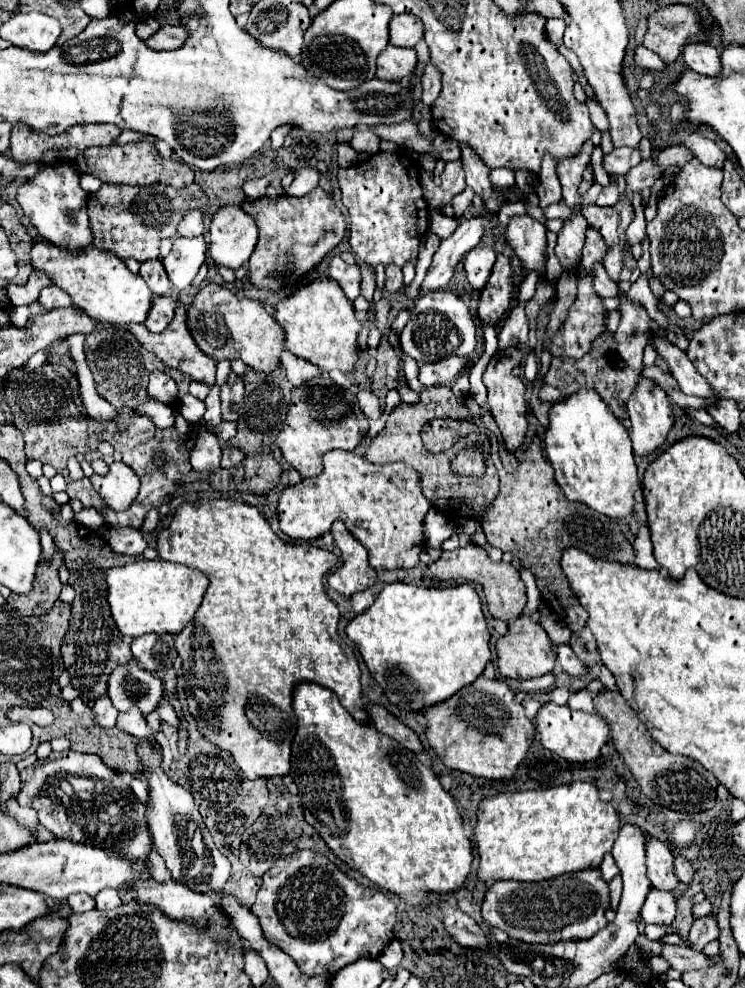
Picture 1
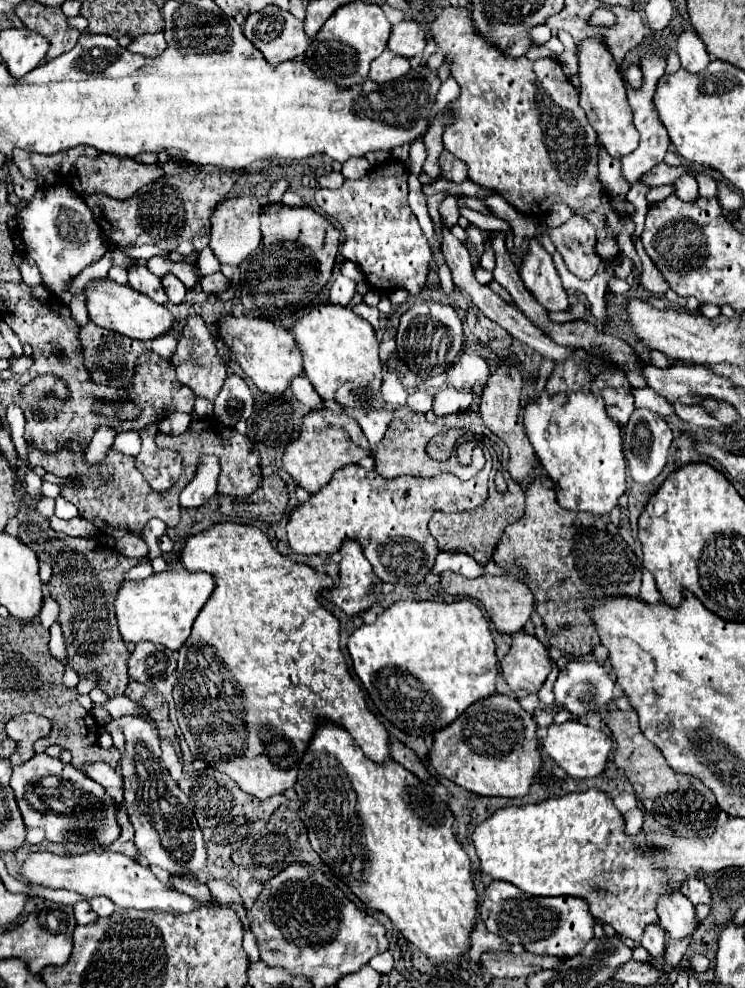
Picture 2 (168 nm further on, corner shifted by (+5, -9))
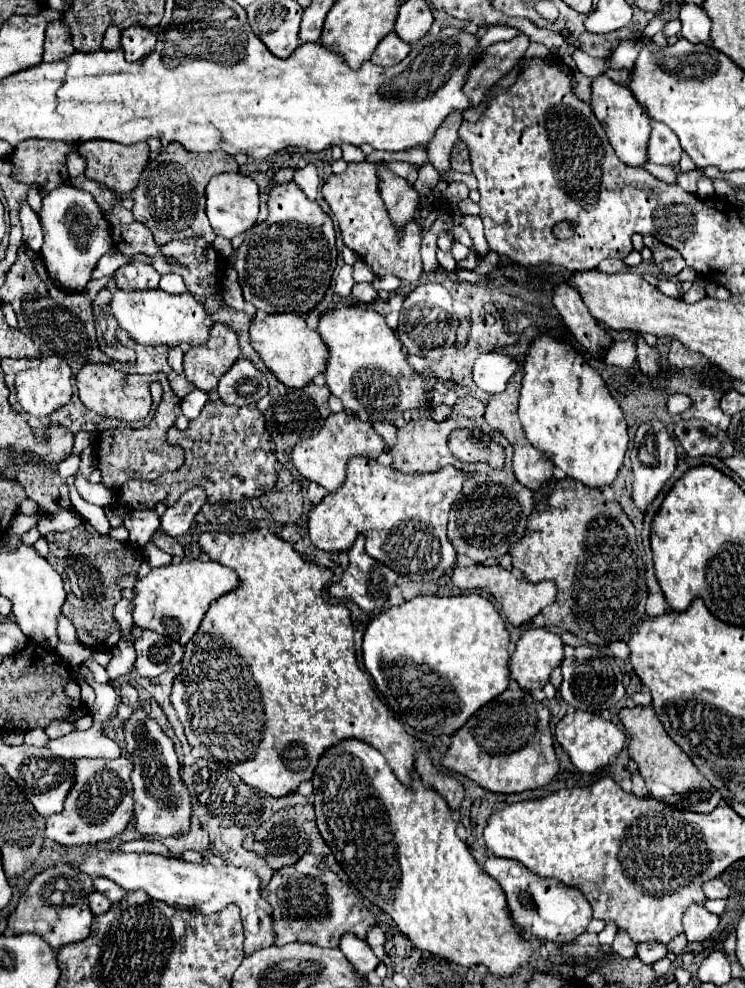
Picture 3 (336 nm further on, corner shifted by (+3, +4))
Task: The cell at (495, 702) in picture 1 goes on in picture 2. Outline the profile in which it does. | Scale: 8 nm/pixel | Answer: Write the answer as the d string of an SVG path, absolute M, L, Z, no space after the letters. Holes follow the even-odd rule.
M494 693L470 705L456 721L434 733L428 761L438 775L476 795L522 797L542 765L536 721L514 697Z

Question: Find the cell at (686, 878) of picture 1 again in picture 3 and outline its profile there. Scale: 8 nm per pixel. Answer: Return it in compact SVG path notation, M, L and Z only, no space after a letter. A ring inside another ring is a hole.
M716 878L716 880L708 880L708 884L704 884L704 894L708 896L708 898L728 898L728 886L720 880L720 878Z

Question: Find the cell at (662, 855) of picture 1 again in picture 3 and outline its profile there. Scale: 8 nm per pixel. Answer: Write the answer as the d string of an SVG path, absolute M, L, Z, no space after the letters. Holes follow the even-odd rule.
M692 904L688 912L684 914L684 934L690 944L700 944L706 940L712 940L716 930L718 930L720 916L708 912L706 908L700 908L698 904Z

